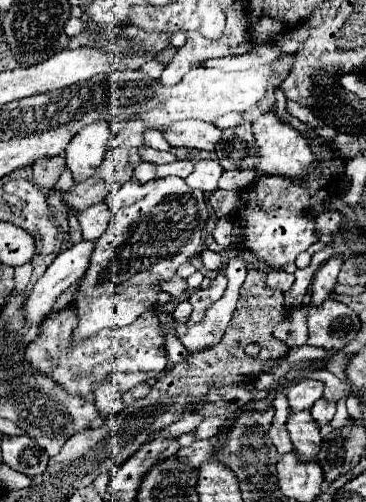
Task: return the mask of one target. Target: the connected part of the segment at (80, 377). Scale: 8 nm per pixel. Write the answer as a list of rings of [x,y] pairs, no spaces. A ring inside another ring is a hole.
[[[67,305],[41,323],[39,337],[25,349],[25,361],[29,361],[33,369],[49,375],[49,379],[71,395],[85,397],[93,393],[93,389],[97,389],[97,385],[101,385],[105,379],[113,379],[119,385],[119,393],[125,393],[143,381],[161,377],[169,367],[155,309],[141,313],[141,317],[137,317],[137,321],[133,321],[129,327],[101,331],[81,341],[81,345],[73,345],[73,349],[69,349],[73,325],[77,325],[77,313],[73,313],[73,305]]]

